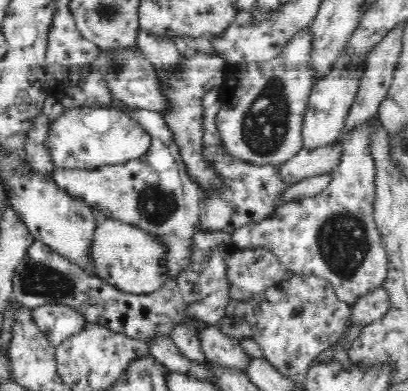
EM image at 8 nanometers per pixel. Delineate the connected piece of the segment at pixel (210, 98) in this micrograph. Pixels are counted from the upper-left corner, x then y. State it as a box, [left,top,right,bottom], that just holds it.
[201,87,295,234]

